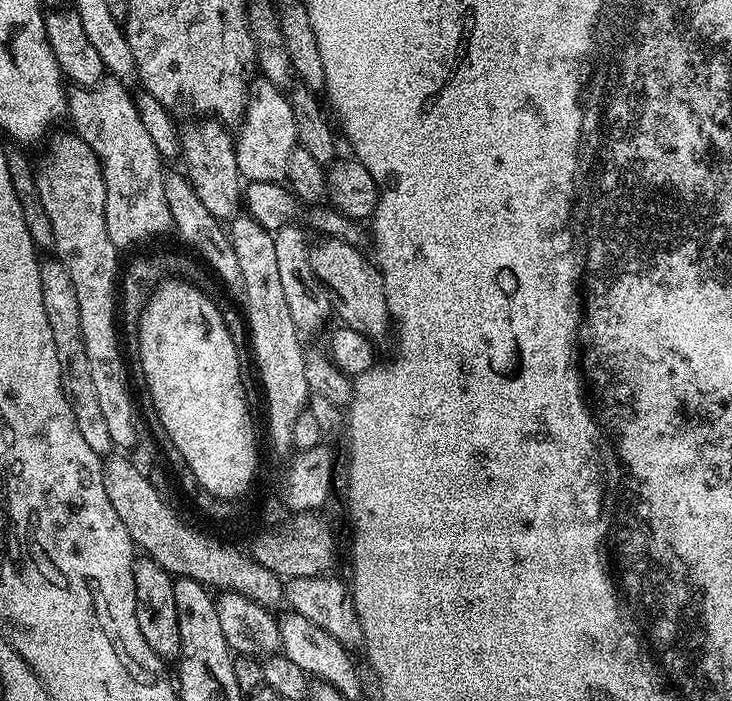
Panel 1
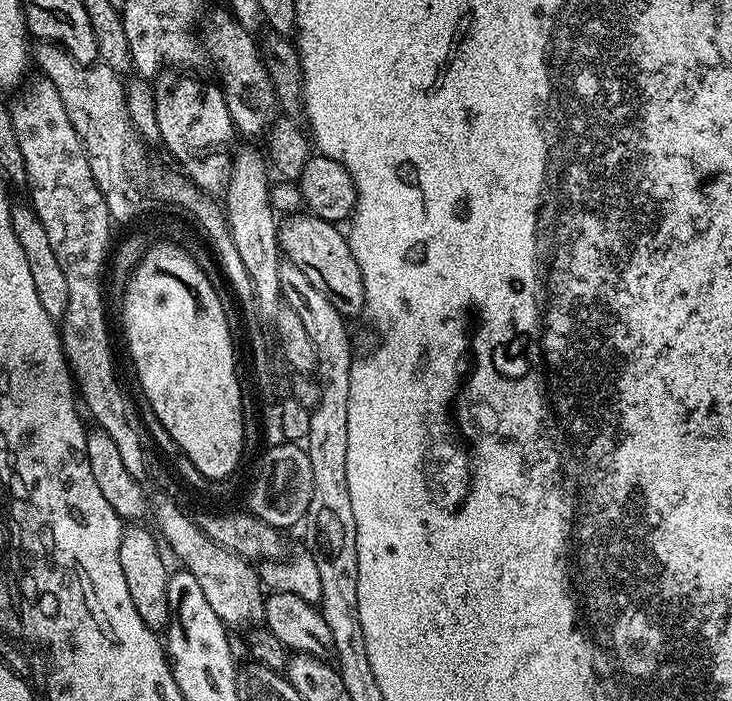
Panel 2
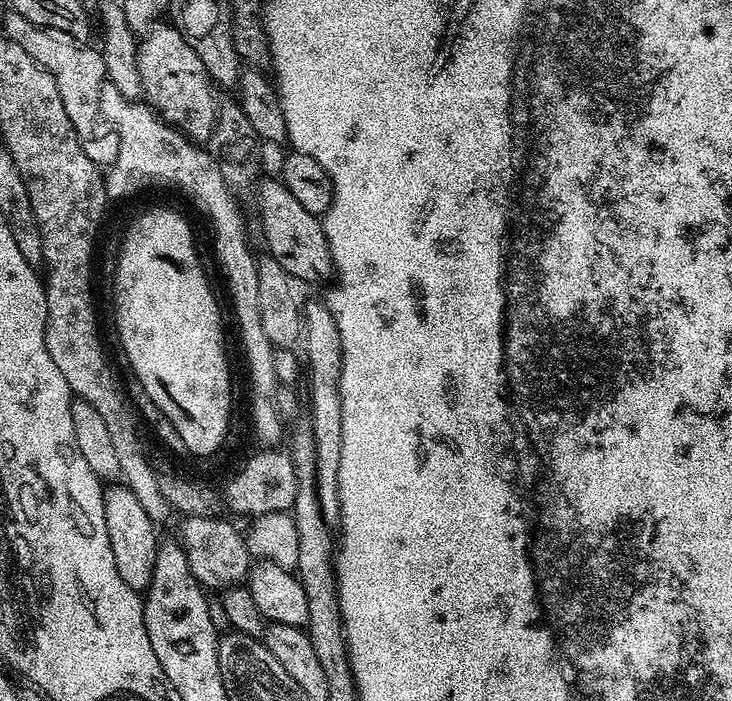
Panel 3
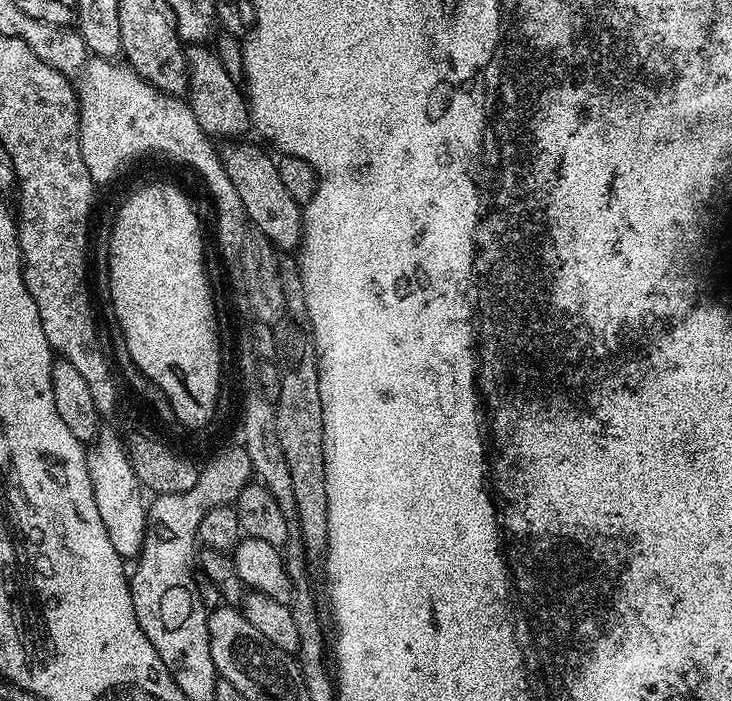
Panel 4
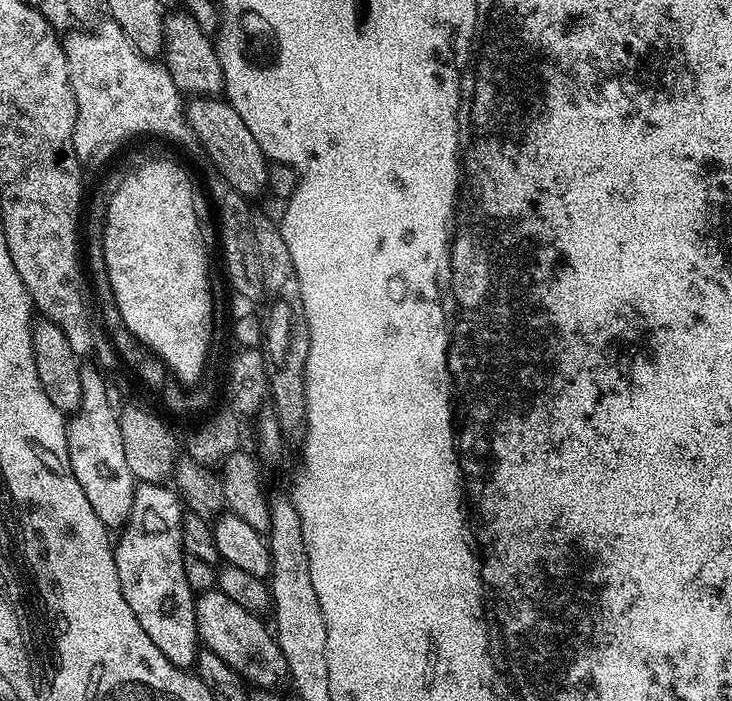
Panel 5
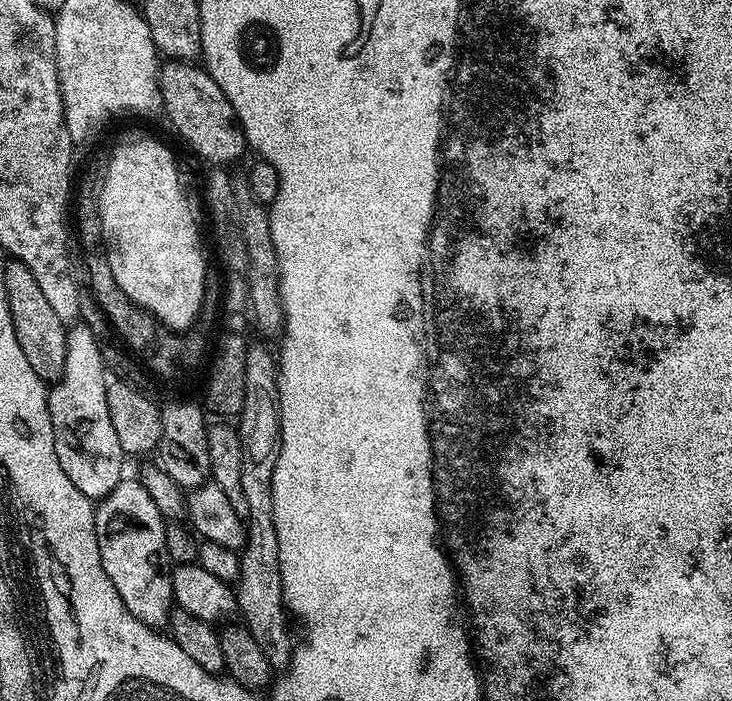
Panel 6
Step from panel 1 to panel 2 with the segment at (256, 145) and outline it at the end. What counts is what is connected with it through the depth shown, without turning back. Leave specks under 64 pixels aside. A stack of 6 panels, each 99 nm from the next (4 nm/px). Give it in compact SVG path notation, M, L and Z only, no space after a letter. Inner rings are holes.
M223 10L223 11L224 12L218 12L216 14L212 14L209 16L208 21L206 21L207 18L203 21L202 28L205 28L205 30L204 30L204 36L203 36L203 30L202 30L202 48L203 48L203 51L206 53L207 59L209 56L209 58L212 59L214 63L216 63L217 70L221 72L221 76L220 76L221 81L219 80L219 83L222 85L222 91L223 91L224 97L226 98L226 106L230 110L230 118L232 119L233 129L235 129L235 131L239 133L239 135L241 132L241 134L244 136L260 136L264 132L264 127L266 127L267 124L270 123L272 120L272 111L275 113L278 108L278 105L276 103L276 95L274 94L274 84L270 82L268 68L267 68L265 59L262 57L262 52L261 52L261 58L260 58L260 52L258 49L256 49L257 37L253 35L253 33L247 32L247 30L244 29L243 26L241 26L239 22L237 22L235 16L232 15L231 11L228 11L228 10Z

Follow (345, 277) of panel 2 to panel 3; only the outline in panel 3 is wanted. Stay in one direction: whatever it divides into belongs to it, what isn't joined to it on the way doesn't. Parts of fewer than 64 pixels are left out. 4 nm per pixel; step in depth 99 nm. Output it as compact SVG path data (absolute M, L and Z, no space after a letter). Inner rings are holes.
M276 178L261 179L254 188L254 201L260 211L260 228L264 231L264 240L268 243L267 255L277 260L279 266L300 279L303 284L324 284L334 276L332 259L328 243L325 240L321 217L310 214L296 201L294 194Z

